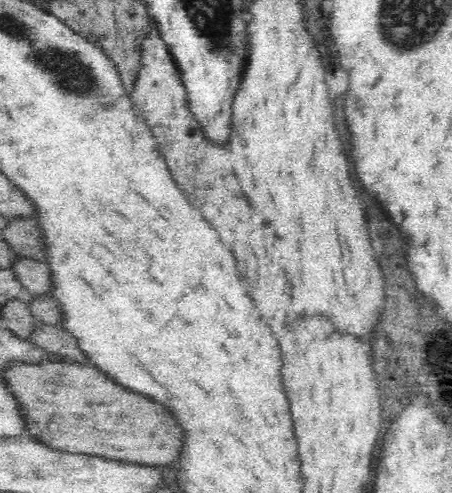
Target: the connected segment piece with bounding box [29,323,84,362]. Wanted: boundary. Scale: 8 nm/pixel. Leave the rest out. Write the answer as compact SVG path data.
M36 324L29 339L45 352L54 352L63 356L70 356L70 362L82 362L84 353L76 344L76 338L60 324Z

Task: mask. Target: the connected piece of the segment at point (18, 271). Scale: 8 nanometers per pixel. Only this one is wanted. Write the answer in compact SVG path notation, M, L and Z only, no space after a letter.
M16 257L10 263L10 269L18 282L22 284L25 294L38 296L49 294L50 273L48 263L34 258Z

